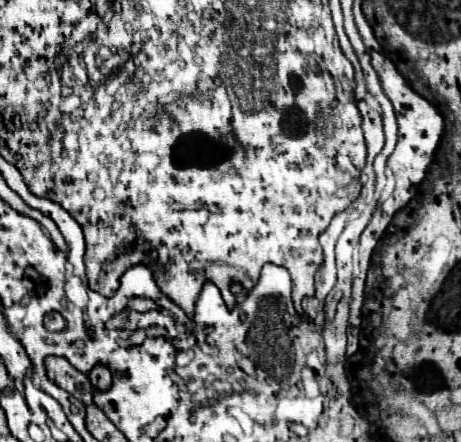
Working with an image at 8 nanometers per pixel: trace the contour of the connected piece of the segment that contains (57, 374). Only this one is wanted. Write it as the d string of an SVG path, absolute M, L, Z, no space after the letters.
M48 357L48 359L46 359L48 377L50 377L58 387L62 387L62 373L66 371L62 363L64 363L64 361L62 361L62 359L56 359L56 357Z

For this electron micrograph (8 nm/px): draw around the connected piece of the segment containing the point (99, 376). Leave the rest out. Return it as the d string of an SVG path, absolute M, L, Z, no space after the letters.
M96 365L96 367L88 373L88 379L90 379L90 383L92 383L96 389L100 389L100 391L106 391L106 389L110 387L110 383L112 383L112 375L110 375L110 371L108 371L104 365Z

